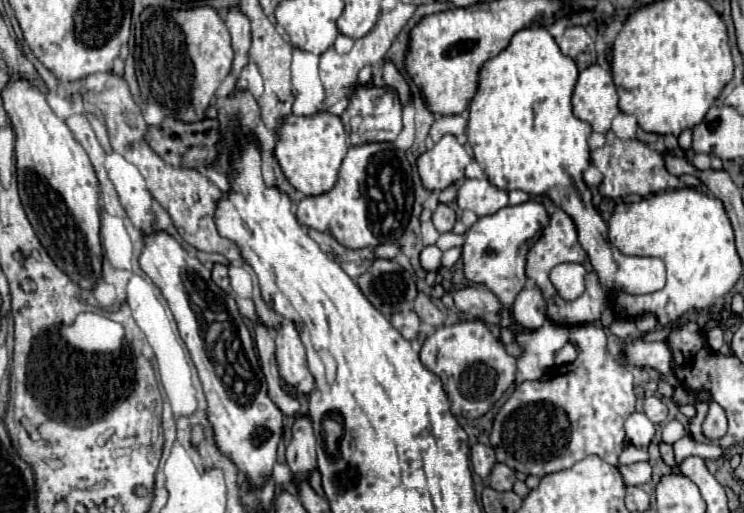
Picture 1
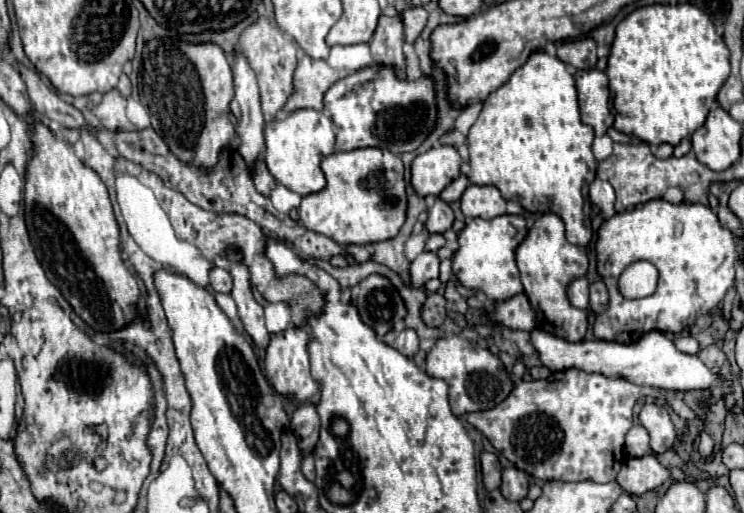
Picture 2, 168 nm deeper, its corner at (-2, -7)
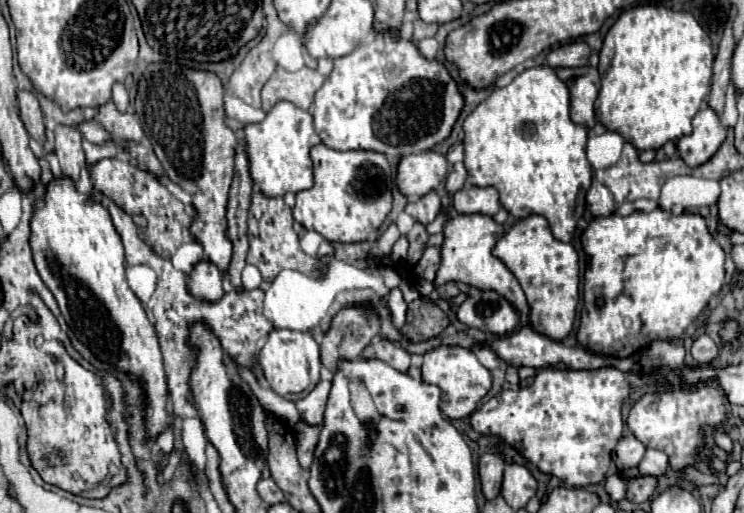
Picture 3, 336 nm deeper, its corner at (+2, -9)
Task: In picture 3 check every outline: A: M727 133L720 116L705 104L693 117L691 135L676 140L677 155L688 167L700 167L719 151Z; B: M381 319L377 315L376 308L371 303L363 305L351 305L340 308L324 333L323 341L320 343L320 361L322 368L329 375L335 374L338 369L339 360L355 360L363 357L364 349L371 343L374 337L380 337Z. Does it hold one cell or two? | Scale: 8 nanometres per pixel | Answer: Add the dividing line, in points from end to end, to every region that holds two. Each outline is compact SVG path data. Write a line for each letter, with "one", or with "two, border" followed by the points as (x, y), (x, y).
A: one
B: one

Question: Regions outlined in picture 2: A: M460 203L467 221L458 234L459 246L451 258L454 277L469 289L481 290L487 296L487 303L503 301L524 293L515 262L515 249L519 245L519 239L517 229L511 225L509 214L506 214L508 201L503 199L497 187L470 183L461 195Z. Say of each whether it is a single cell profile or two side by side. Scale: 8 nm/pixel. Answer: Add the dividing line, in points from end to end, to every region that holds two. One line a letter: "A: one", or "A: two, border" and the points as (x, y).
A: two, border (505, 214), (499, 214), (492, 218), (475, 216), (467, 219)

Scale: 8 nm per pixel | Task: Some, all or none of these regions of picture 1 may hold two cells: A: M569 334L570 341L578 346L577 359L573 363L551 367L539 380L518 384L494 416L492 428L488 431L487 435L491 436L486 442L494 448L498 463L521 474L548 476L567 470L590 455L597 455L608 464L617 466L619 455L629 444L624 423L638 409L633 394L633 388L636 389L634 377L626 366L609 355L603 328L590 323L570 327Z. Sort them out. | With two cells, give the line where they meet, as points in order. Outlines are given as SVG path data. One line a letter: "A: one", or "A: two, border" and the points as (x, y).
A: one

